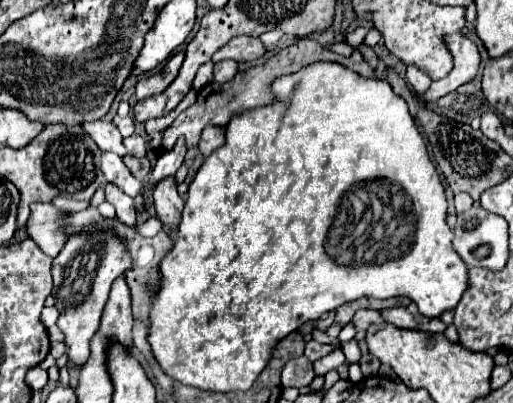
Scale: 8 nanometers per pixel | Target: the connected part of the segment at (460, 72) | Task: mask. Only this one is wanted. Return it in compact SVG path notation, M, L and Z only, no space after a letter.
M450 34L450 36L444 36L444 40L454 58L454 68L446 78L432 82L430 88L424 94L420 94L420 100L424 102L436 102L448 92L454 92L458 86L470 82L476 76L480 66L480 54L472 40L468 40L462 34Z

